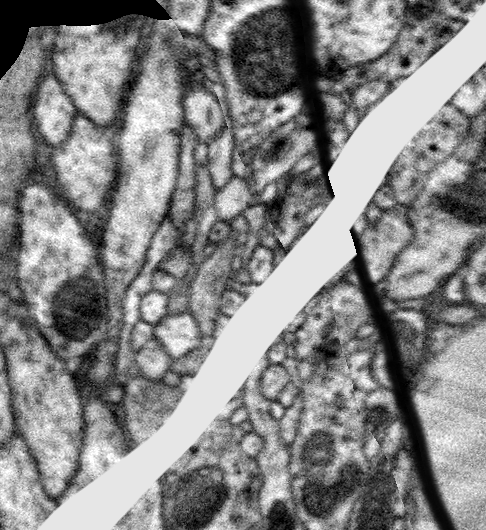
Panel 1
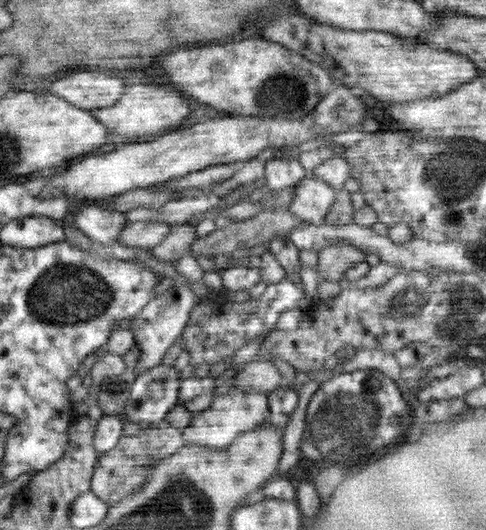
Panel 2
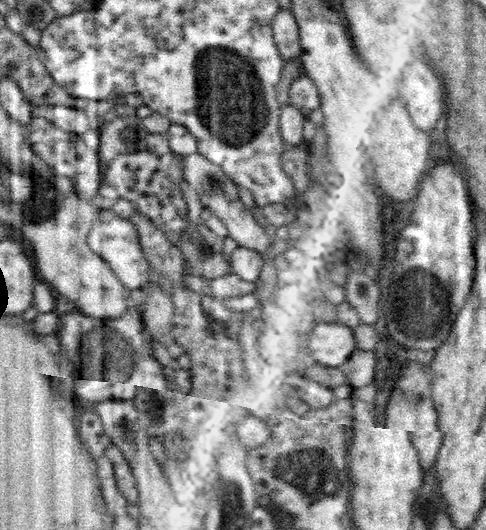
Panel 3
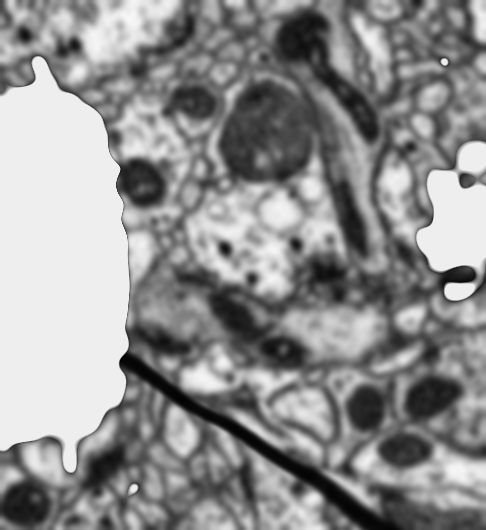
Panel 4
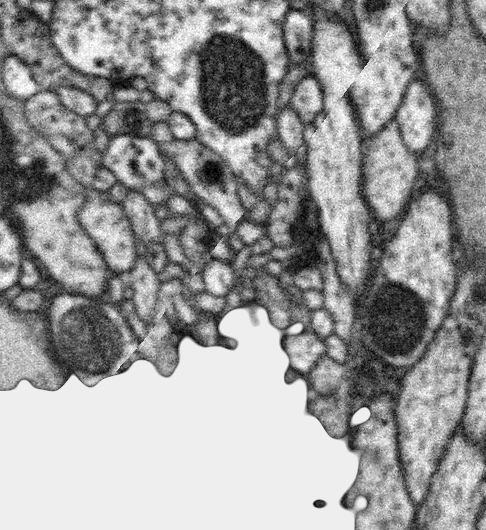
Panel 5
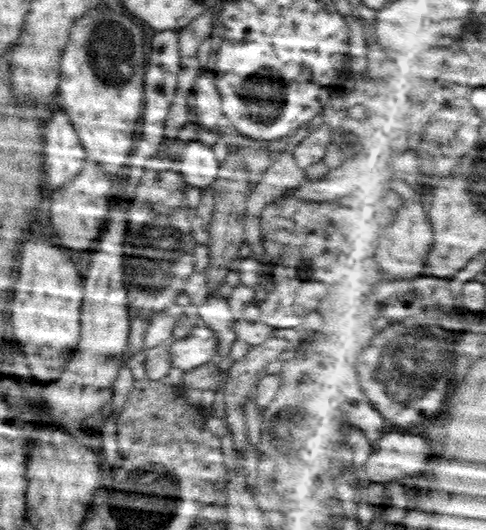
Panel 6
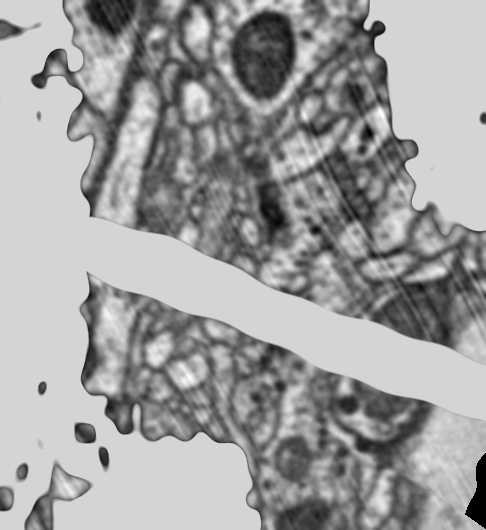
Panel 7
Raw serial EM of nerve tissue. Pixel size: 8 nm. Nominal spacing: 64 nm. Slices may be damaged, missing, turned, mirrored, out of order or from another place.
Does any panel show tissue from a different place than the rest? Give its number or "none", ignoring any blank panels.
4

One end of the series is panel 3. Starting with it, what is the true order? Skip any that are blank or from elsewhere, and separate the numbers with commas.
3, 5, 1, 2, 7, 6

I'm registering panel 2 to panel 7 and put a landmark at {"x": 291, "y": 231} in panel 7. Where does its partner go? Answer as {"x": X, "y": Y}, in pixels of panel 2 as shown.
{"x": 234, "y": 319}

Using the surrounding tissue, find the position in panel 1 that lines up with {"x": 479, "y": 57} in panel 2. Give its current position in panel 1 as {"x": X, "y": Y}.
{"x": 42, "y": 509}

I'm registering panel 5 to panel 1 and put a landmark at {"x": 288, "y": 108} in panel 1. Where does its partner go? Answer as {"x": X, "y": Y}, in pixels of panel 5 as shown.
{"x": 209, "y": 134}

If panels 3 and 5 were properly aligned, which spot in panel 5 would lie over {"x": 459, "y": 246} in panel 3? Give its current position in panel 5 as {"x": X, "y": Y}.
{"x": 439, "y": 262}

